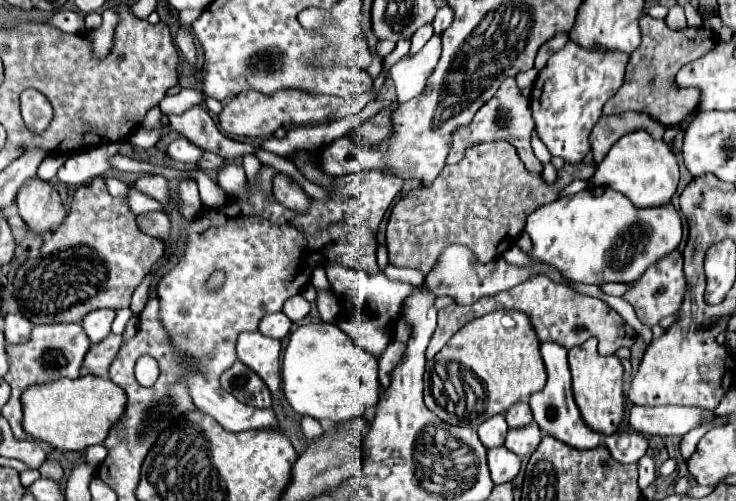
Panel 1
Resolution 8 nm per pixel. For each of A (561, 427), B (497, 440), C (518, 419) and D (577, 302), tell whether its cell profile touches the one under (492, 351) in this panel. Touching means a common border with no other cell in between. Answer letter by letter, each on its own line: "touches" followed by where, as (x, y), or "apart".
A: touches (545, 372)
B: touches (489, 418)
C: touches (515, 404)
D: touches (463, 326)

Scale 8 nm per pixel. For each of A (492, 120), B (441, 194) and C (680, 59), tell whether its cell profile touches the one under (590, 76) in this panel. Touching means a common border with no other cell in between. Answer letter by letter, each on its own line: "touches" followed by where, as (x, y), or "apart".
A: touches (531, 112)
B: touches (573, 163)
C: touches (620, 85)

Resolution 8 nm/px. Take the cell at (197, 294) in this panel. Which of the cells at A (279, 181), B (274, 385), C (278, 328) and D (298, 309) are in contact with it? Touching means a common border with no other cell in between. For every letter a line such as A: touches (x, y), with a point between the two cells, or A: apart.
A: touches (282, 203)
B: touches (237, 338)
C: touches (264, 316)
D: touches (286, 300)

